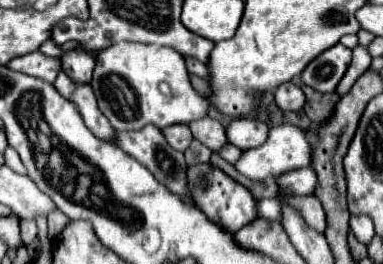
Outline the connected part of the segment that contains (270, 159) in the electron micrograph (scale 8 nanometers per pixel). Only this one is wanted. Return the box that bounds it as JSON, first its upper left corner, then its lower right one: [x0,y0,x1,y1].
[236,124,312,180]

